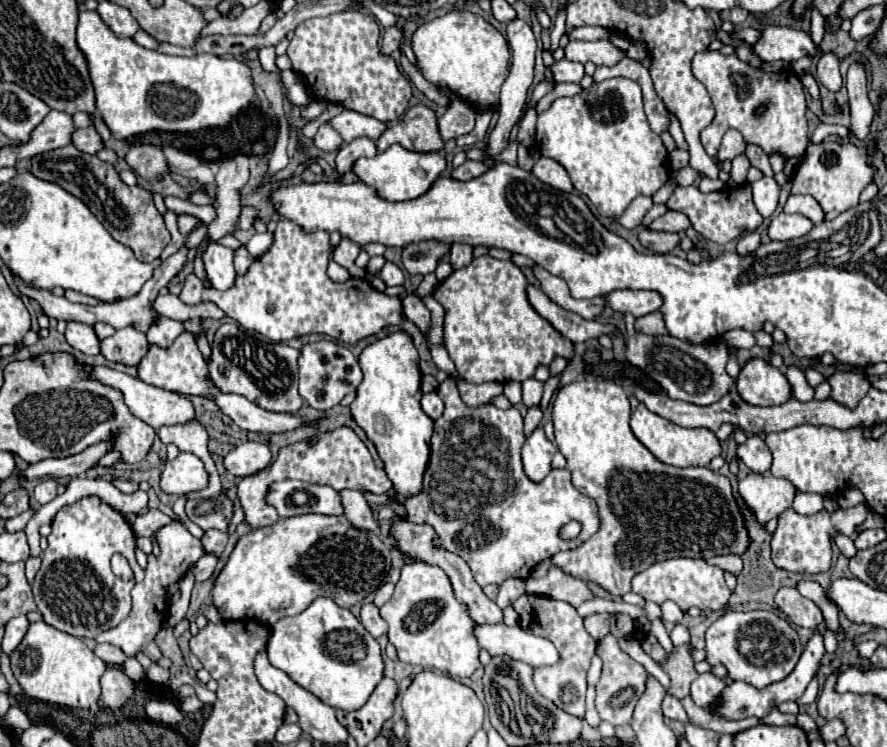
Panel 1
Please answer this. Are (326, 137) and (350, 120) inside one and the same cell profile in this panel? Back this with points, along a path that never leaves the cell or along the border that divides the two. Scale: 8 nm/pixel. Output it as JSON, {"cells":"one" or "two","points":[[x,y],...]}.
{"cells":"two","points":[[330,121],[332,127],[336,129],[336,131],[338,131],[338,133],[340,133],[340,135],[344,138],[345,143]]}

